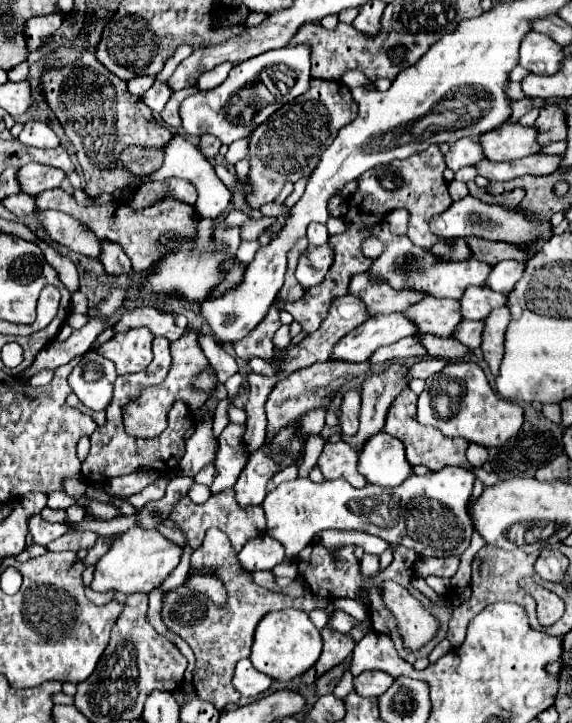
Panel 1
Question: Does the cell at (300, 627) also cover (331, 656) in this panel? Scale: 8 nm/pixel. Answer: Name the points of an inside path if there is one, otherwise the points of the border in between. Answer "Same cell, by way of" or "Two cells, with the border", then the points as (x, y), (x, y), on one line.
Two cells, with the border (300, 677), (321, 656), (322, 637), (320, 630)

